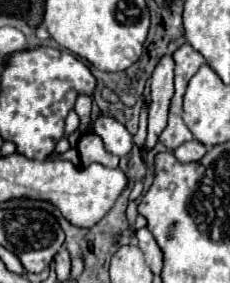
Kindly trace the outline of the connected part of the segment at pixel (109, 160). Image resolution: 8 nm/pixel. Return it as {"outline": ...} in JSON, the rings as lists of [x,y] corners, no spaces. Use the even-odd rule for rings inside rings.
{"outline":[[[86,133],[86,135],[80,137],[78,153],[80,153],[80,159],[82,159],[84,167],[90,165],[90,163],[100,163],[100,165],[106,165],[106,167],[116,167],[118,165],[118,157],[108,153],[104,149],[102,139],[94,133]]]}

